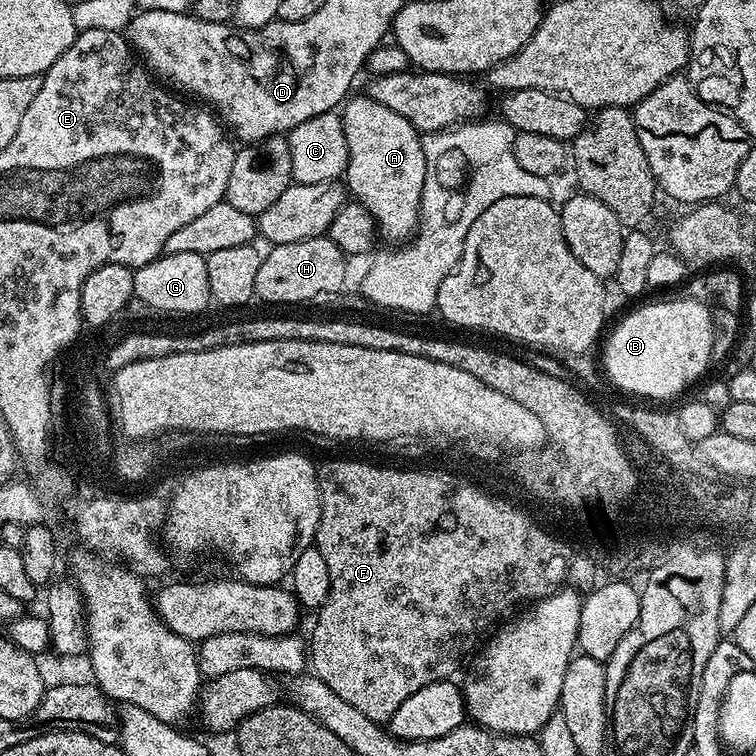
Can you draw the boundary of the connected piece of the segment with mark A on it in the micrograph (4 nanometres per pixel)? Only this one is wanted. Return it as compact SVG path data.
M367 94L355 96L342 105L348 147L348 169L343 179L347 191L370 210L381 237L402 242L409 239L419 225L422 184L426 178L422 136L402 114L394 114L390 106L382 106L382 102Z

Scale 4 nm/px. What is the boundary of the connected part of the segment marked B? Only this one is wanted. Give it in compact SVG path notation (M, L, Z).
M660 300L657 304L644 304L636 308L612 333L609 331L608 345L604 348L602 368L624 392L633 392L636 396L653 396L664 400L667 396L676 396L687 384L692 384L712 360L712 308L696 300Z

